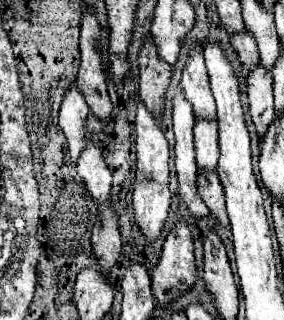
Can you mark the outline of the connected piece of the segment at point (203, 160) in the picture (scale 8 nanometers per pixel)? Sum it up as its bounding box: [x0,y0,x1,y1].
[195,118,219,170]

